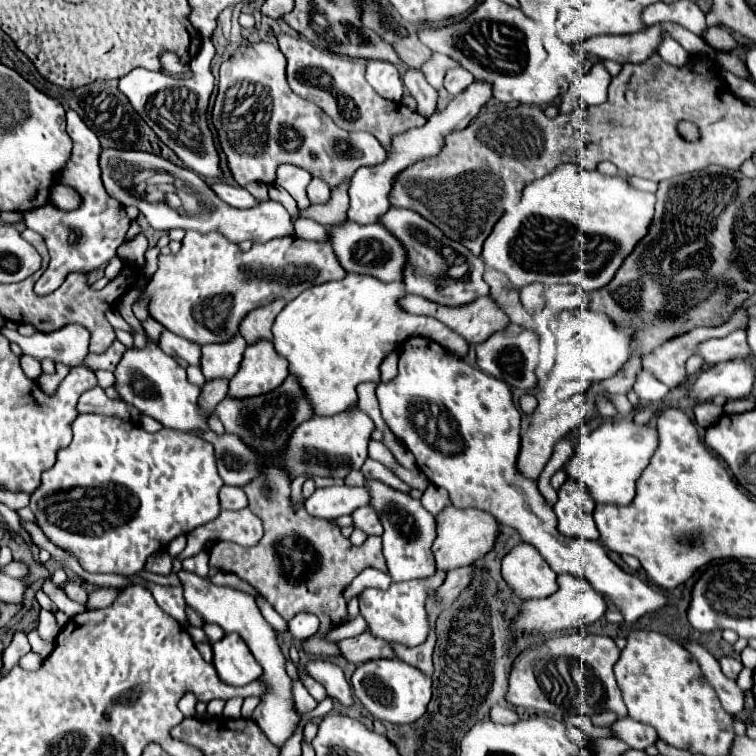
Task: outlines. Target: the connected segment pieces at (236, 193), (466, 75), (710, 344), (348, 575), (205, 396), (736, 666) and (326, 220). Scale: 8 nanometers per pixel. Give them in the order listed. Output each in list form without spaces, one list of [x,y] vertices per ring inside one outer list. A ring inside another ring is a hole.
[[[214,182],[214,184],[210,184],[210,188],[222,202],[226,202],[232,208],[252,208],[258,204],[258,200],[246,188],[230,186],[230,184],[222,184],[222,182]]]
[[[454,66],[454,68],[450,68],[448,72],[446,72],[446,76],[444,76],[444,88],[452,94],[452,96],[456,96],[456,94],[460,94],[468,84],[472,84],[474,82],[474,76],[468,72],[468,70],[464,70],[462,66]]]
[[[734,330],[724,338],[710,338],[704,340],[696,346],[694,354],[704,358],[704,364],[714,366],[716,362],[732,360],[732,358],[746,358],[750,354],[750,346],[746,342],[746,332],[744,330]]]
[[[268,466],[264,478],[256,478],[256,482],[244,486],[250,500],[248,508],[264,522],[262,540],[250,548],[234,542],[216,542],[208,550],[210,566],[246,580],[284,620],[294,618],[298,612],[316,614],[320,618],[320,630],[304,642],[304,648],[318,656],[340,654],[336,644],[324,642],[324,634],[344,622],[346,602],[342,592],[364,568],[372,566],[388,572],[380,536],[368,536],[362,546],[352,546],[332,522],[312,518],[304,508],[298,512],[290,510],[290,482],[278,472],[276,466]]]
[[[212,380],[212,382],[206,382],[202,386],[200,396],[198,396],[198,406],[202,408],[202,412],[208,414],[210,410],[214,410],[216,404],[226,398],[226,390],[228,390],[228,380]]]
[[[722,656],[722,658],[720,658],[720,666],[722,666],[722,672],[724,672],[728,678],[732,678],[732,680],[736,680],[738,672],[742,670],[742,662],[736,660],[736,658],[732,658],[732,656]]]
[[[350,180],[340,184],[331,191],[328,202],[318,205],[310,205],[304,210],[299,209],[298,218],[311,218],[320,222],[323,226],[334,227],[346,218],[349,208],[348,188]]]

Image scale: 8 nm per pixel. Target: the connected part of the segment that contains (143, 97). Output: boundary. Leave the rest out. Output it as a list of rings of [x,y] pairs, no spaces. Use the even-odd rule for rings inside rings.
[[[202,40],[200,52],[204,52],[204,62],[200,62],[200,68],[190,76],[190,78],[174,78],[170,74],[162,72],[148,72],[144,68],[136,68],[130,74],[122,76],[118,82],[118,88],[134,110],[144,118],[144,122],[156,132],[156,136],[170,148],[174,154],[186,164],[186,168],[194,170],[200,176],[210,176],[210,178],[222,178],[224,172],[220,168],[220,158],[216,150],[216,142],[212,136],[212,130],[208,126],[206,110],[208,102],[214,90],[214,76],[210,72],[210,60],[214,46],[208,40]]]

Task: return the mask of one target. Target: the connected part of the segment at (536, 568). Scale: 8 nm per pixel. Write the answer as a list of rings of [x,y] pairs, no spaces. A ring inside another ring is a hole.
[[[522,542],[502,562],[502,578],[520,600],[546,598],[556,592],[556,574],[532,544]]]

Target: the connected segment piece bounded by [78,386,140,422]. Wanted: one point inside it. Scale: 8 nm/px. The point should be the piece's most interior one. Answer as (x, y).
(95, 401)

